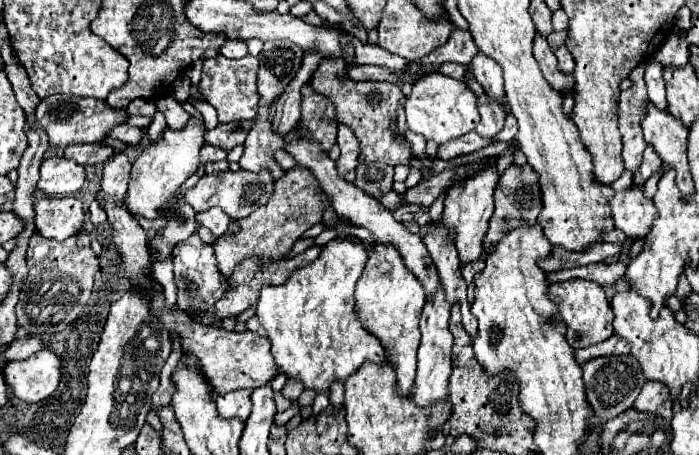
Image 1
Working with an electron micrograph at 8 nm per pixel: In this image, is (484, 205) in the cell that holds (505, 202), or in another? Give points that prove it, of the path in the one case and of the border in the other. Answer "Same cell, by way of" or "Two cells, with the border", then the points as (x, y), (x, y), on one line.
Two cells, with the border (483, 256), (483, 240), (486, 236), (486, 231), (488, 231), (490, 217), (492, 217), (495, 211), (494, 193), (496, 185), (499, 181), (499, 176)

